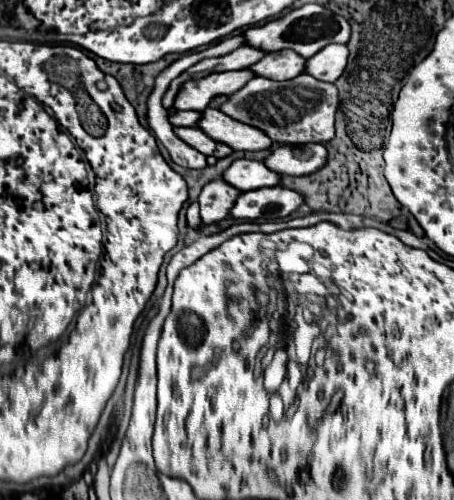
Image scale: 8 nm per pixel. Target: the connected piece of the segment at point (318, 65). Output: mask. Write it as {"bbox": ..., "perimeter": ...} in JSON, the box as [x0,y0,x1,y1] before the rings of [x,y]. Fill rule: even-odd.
{"bbox":[305,43,349,81],"perimeter":[[[331,43],[329,47],[315,53],[311,59],[307,59],[305,73],[321,79],[321,81],[337,81],[347,65],[349,59],[349,47]]]}

